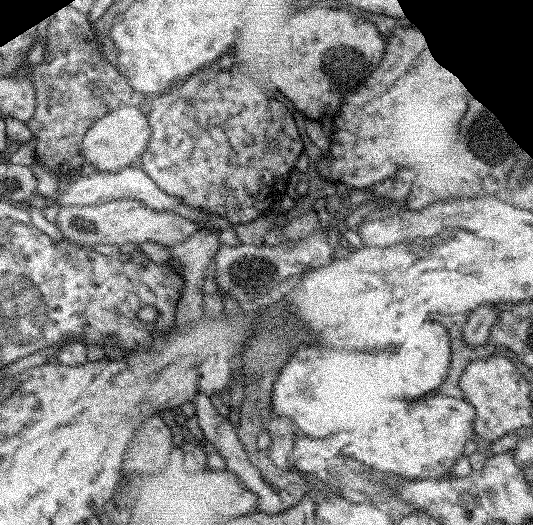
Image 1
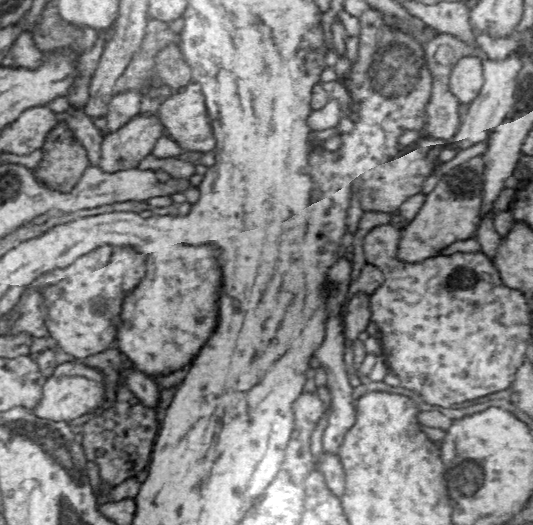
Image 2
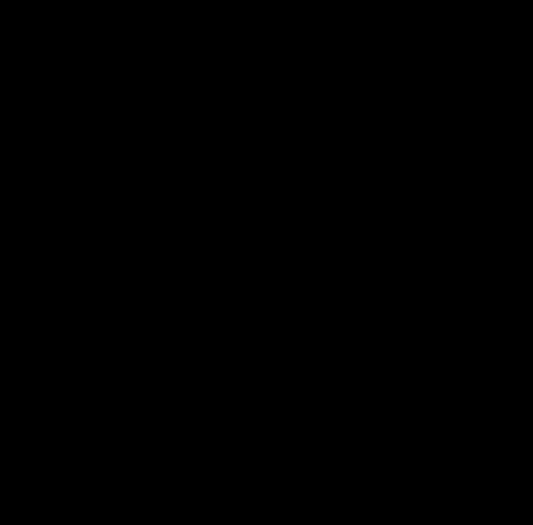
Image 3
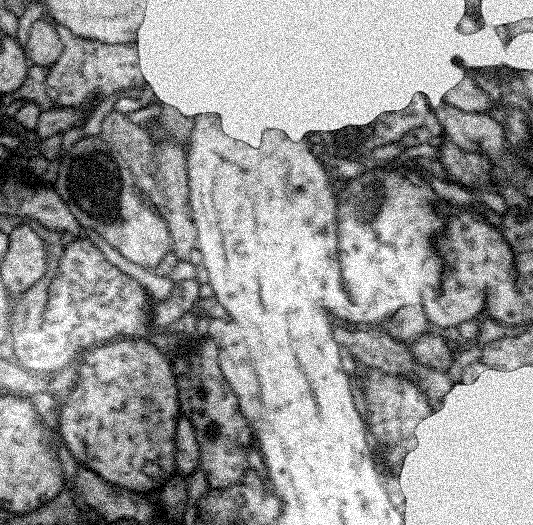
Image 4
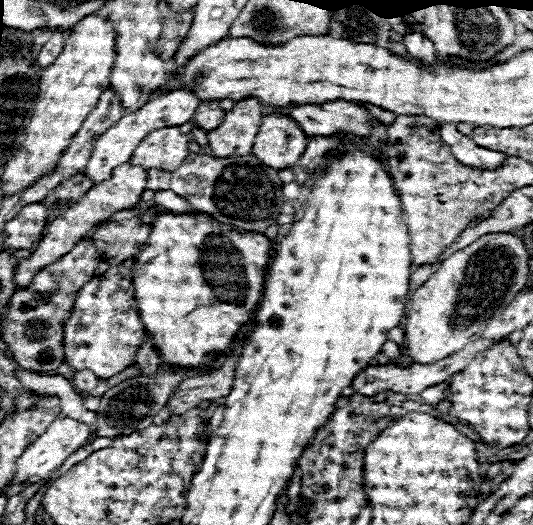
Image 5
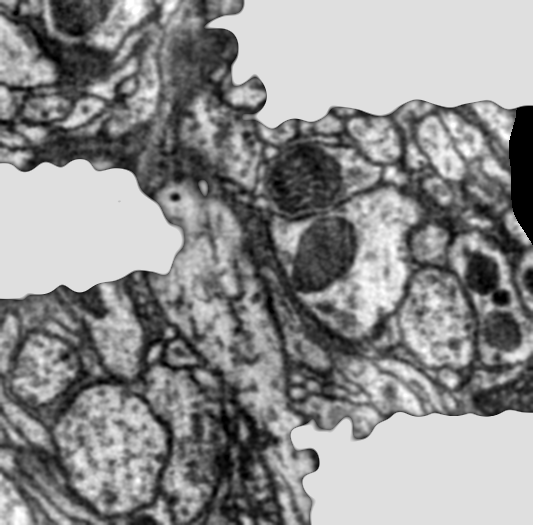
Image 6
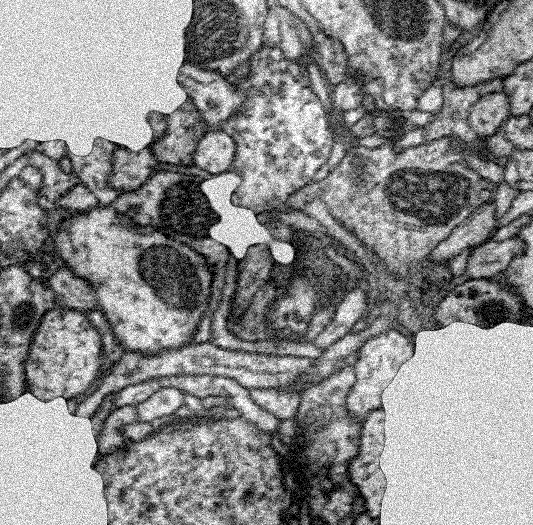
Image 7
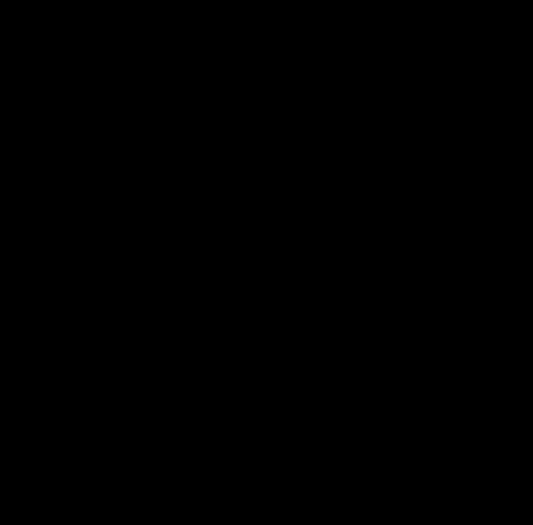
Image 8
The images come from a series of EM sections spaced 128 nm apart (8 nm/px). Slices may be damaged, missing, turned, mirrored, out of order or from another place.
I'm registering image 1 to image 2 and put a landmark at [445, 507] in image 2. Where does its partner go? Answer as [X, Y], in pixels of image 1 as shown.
[379, 64]

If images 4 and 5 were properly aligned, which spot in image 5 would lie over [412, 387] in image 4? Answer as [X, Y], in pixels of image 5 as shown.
[139, 443]

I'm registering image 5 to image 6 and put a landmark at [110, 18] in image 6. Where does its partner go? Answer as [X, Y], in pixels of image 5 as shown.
[449, 47]

